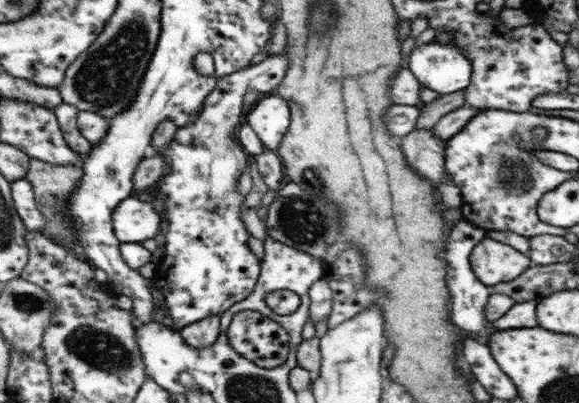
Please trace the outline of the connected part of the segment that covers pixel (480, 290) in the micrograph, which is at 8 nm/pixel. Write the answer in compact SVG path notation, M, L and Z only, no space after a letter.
M456 222L457 225L453 227L451 235L449 235L449 243L447 243L447 261L449 261L449 267L447 267L447 285L449 285L449 293L451 293L451 299L453 299L453 305L451 305L451 321L469 331L471 335L475 335L475 341L479 341L481 344L486 344L497 332L495 326L490 326L492 323L485 317L484 309L487 300L491 294L491 289L484 283L481 283L477 276L471 271L469 267L469 255L473 251L473 248L486 238L486 231L483 231L480 227L475 227L472 223Z

